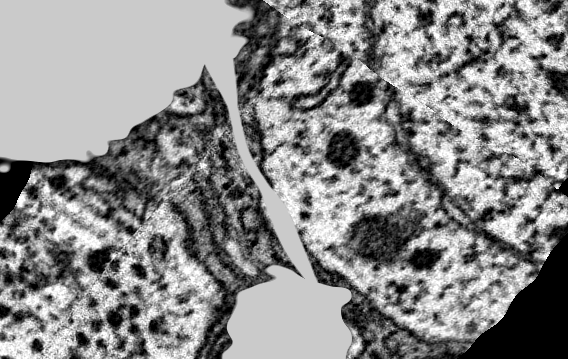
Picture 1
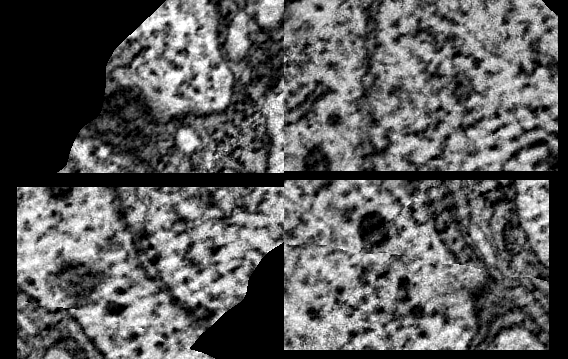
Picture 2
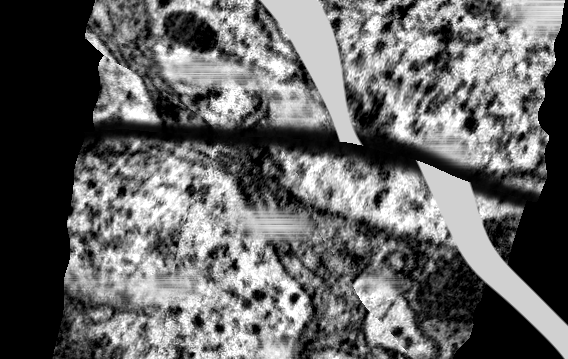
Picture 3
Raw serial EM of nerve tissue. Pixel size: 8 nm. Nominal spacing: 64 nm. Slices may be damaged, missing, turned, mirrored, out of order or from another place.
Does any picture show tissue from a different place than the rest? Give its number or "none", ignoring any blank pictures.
none

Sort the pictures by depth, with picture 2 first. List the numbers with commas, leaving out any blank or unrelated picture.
2, 1, 3

